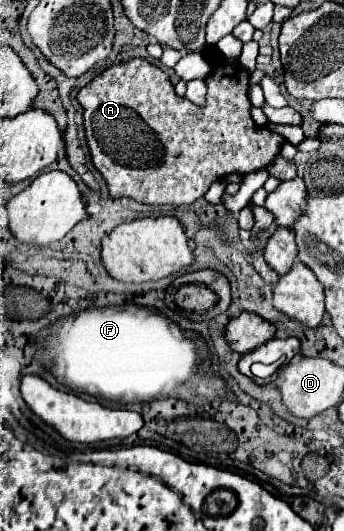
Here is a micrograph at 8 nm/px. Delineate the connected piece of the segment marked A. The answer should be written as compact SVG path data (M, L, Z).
M142 57L112 65L104 73L94 77L86 87L82 87L76 99L84 109L86 143L94 167L106 179L110 195L130 197L148 205L184 205L194 203L198 197L204 197L214 181L220 181L230 173L246 175L268 167L280 153L284 137L252 121L250 101L246 93L246 75L248 71L240 63L224 63L216 67L206 77L208 95L204 107L196 107L188 99L178 97L168 75Z

